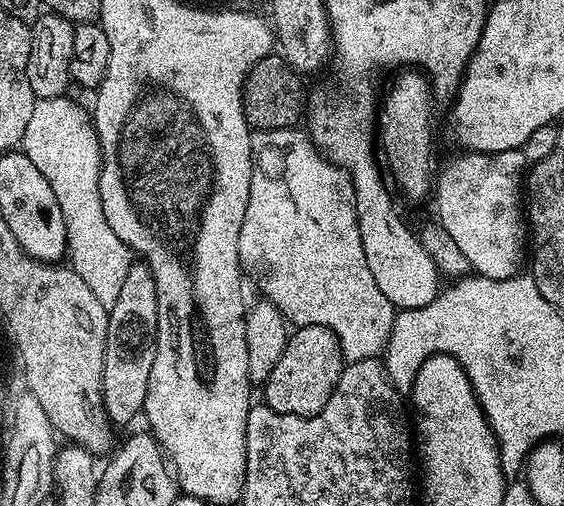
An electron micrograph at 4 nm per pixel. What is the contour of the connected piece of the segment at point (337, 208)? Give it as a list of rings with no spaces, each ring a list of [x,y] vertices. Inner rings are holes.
[[[300,127],[285,129],[267,129],[252,133],[251,154],[253,155],[253,169],[251,170],[251,194],[247,198],[247,214],[243,214],[243,226],[239,228],[239,262],[242,273],[253,275],[253,280],[262,288],[264,299],[286,314],[291,314],[291,320],[297,326],[327,326],[339,338],[339,346],[348,363],[354,364],[360,360],[375,360],[384,353],[389,345],[395,309],[383,290],[375,283],[375,274],[371,274],[371,266],[367,266],[367,254],[363,254],[363,238],[361,237],[361,223],[355,210],[355,190],[348,174],[338,164],[331,161],[313,143],[308,131]]]

